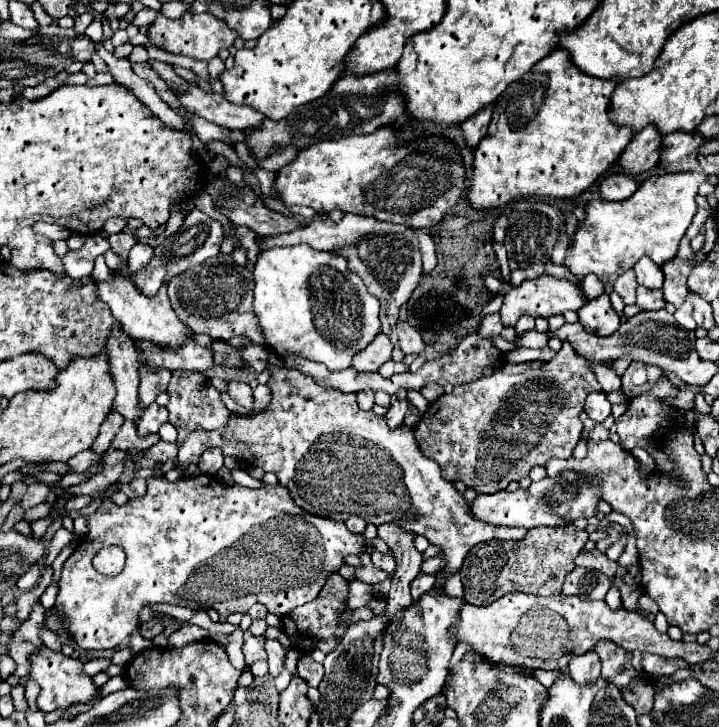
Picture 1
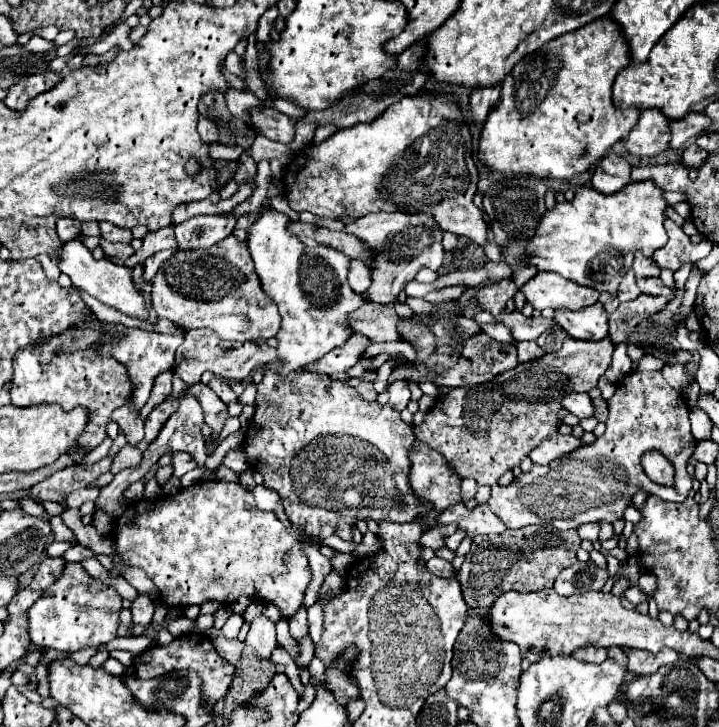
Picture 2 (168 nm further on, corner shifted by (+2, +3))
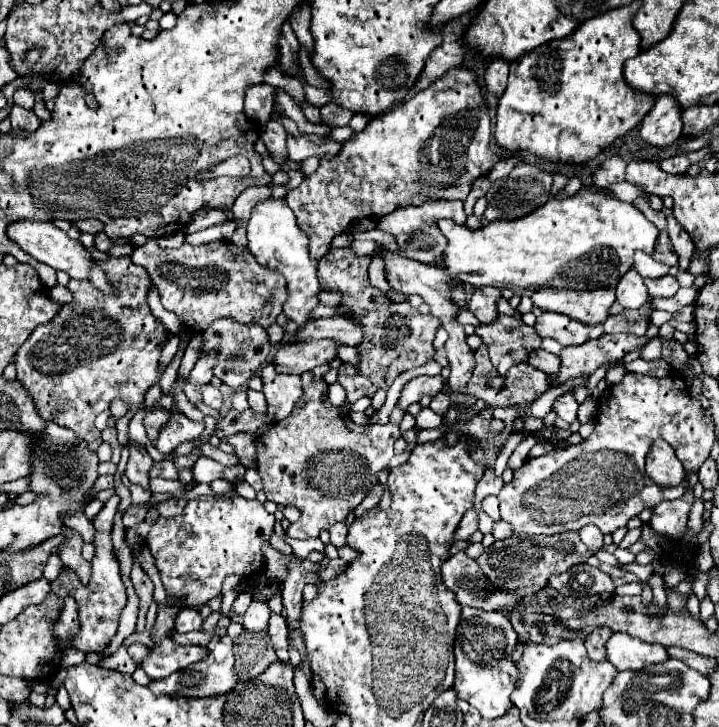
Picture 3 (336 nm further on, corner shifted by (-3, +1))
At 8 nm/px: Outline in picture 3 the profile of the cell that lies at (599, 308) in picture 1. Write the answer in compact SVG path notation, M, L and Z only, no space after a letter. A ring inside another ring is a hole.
M542 313L536 321L536 331L540 337L556 339L560 345L582 345L590 339L598 339L604 335L604 327L598 325L582 325L582 321L570 321L560 313Z

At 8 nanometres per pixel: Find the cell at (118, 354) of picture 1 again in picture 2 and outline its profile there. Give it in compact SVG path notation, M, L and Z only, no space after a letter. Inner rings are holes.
M129 401L125 407L113 411L111 419L113 419L115 423L119 423L119 427L123 429L123 433L125 433L125 437L127 437L127 443L129 443L131 447L135 447L135 445L143 439L143 421L141 421L139 413L133 411L133 403L131 403L131 401Z

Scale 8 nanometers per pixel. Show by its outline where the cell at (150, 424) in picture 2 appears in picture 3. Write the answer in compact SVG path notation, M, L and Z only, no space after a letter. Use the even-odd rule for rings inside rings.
M174 403L174 411L170 413L168 423L160 429L154 447L156 447L160 453L170 453L170 451L174 451L180 443L190 441L190 439L196 439L202 431L204 431L204 423L190 421L190 419L176 407L176 403Z

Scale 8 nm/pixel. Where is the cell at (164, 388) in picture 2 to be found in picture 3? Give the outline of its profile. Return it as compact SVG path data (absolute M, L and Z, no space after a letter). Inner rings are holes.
M156 407L154 411L150 411L146 417L144 417L144 427L146 427L146 435L148 435L148 439L154 443L154 437L158 437L158 429L166 423L166 417L170 417L168 415L168 411L164 411L162 407Z

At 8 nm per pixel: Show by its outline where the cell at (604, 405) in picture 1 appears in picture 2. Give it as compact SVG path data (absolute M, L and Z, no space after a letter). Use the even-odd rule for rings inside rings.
M569 393L565 395L565 399L561 401L561 407L567 409L569 413L573 413L579 419L585 419L589 415L593 415L593 403L591 397L587 393Z

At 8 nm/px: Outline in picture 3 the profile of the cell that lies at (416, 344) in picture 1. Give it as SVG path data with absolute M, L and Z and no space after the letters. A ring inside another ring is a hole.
M334 315L334 317L326 317L326 319L318 319L318 321L310 321L310 325L306 325L306 329L302 329L302 335L306 335L306 339L334 339L340 341L344 345L360 345L364 339L364 331L362 327L348 315Z

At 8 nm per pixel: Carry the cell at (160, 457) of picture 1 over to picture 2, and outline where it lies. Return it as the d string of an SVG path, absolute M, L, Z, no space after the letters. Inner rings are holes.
M173 453L173 469L175 469L175 477L183 477L187 471L195 469L197 463L189 453Z

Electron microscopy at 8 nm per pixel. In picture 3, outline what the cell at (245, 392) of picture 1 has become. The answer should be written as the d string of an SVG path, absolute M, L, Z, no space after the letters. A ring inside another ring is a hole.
M208 383L208 385L202 387L202 399L204 399L206 405L210 405L214 409L220 409L222 407L222 393L212 383Z

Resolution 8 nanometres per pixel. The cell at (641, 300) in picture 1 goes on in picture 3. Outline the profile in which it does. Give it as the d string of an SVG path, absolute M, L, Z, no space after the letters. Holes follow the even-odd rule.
M664 275L658 279L646 279L644 283L648 287L650 297L672 297L680 287L674 275Z

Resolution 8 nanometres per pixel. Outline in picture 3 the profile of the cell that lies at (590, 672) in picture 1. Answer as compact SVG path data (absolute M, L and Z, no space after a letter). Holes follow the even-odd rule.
M598 627L594 629L594 633L590 633L586 637L586 651L588 651L588 657L592 661L606 661L606 641L610 639L612 631L606 629L606 627Z

